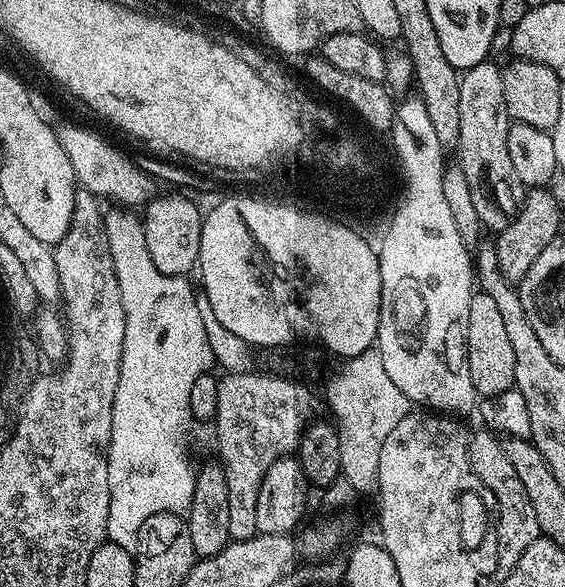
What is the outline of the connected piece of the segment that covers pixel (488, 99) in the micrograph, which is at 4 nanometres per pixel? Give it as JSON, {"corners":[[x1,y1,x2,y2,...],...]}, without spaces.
{"corners":[[492,59,479,62,479,66,471,66,460,73,459,86,459,138,455,145,456,159,461,169,467,174,467,186,471,189,471,199,475,211,479,213,482,229,496,234,504,230,517,216,527,191,519,182,519,174,515,174,515,166,511,166,511,154,507,154,507,130,511,123,507,114,507,102,503,102,503,74]]}

